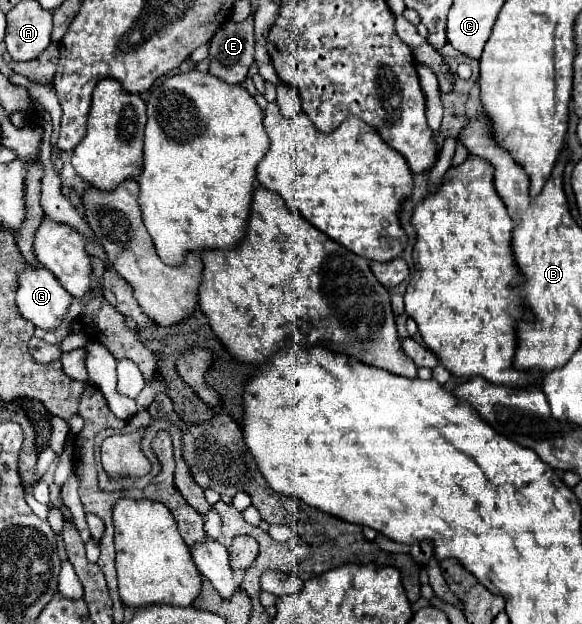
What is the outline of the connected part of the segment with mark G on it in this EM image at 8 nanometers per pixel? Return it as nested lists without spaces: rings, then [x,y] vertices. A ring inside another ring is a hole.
[[[26,264],[26,270],[20,274],[16,302],[26,320],[50,332],[66,318],[72,296],[46,268]]]

